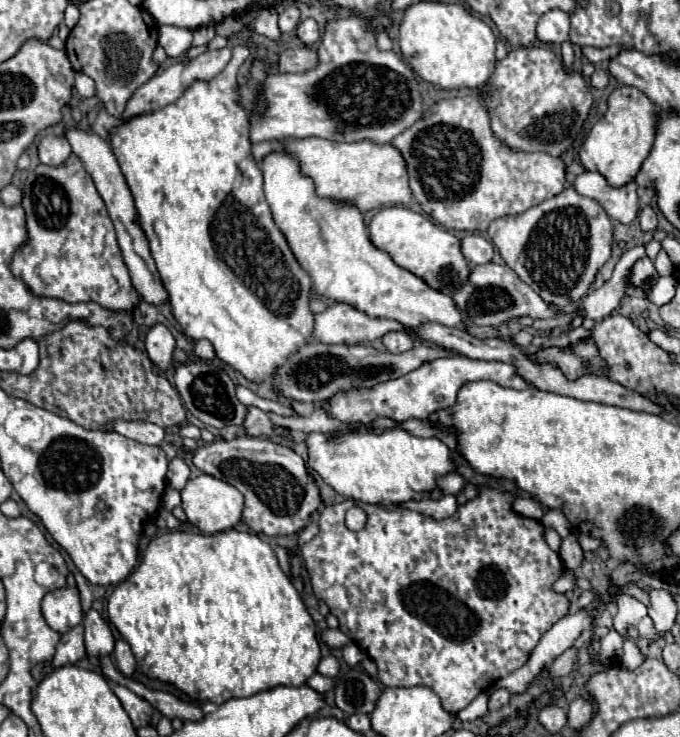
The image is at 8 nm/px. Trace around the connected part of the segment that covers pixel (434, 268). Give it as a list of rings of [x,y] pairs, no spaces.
[[[383,207],[369,223],[369,237],[375,247],[389,253],[389,257],[403,269],[425,279],[433,289],[453,295],[469,277],[469,265],[461,255],[461,245],[455,235],[431,223],[425,215],[405,207]]]

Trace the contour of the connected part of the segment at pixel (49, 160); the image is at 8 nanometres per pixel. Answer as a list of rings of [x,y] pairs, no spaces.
[[[47,135],[39,141],[39,159],[43,165],[51,165],[57,167],[61,163],[67,161],[67,157],[71,155],[71,145],[65,137],[53,137]]]

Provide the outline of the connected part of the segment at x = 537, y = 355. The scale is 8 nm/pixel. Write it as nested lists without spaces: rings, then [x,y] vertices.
[[[591,337],[579,339],[577,343],[567,347],[543,347],[529,355],[541,365],[549,363],[559,367],[569,381],[579,379],[583,375],[601,375],[607,367],[605,359],[599,355],[599,347]]]

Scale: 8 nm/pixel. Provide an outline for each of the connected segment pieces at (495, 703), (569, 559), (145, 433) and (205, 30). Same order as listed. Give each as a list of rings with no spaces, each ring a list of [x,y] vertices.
[[[503,687],[495,689],[495,691],[491,693],[491,697],[489,697],[489,709],[491,709],[491,711],[493,711],[493,709],[499,709],[499,707],[503,707],[503,705],[507,705],[507,703],[509,703],[509,691],[503,689]]]
[[[571,533],[561,543],[561,561],[563,561],[565,569],[573,571],[573,569],[577,569],[581,565],[581,559],[583,559],[583,551],[581,551],[577,539],[575,539],[575,533]]]
[[[117,421],[113,425],[113,431],[135,439],[145,445],[161,445],[165,439],[165,429],[155,423],[137,423],[137,421]]]
[[[213,25],[199,27],[199,29],[193,31],[193,45],[207,45],[213,37],[215,37],[215,29],[213,29]]]

